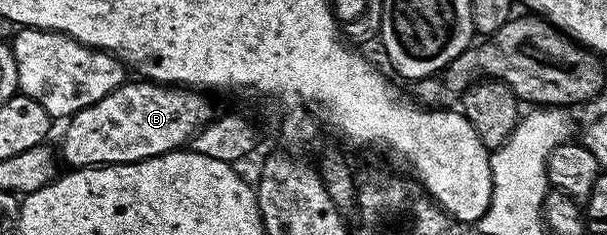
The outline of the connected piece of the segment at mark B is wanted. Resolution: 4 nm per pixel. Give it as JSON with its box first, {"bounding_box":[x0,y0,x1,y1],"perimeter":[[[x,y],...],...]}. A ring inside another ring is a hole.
{"bounding_box":[61,79,213,168],"perimeter":[[[140,79],[138,83],[139,84],[131,84],[131,82],[124,82],[117,90],[105,94],[105,98],[101,98],[101,102],[93,102],[93,106],[85,106],[85,110],[81,110],[76,116],[72,116],[66,121],[67,129],[63,132],[63,152],[61,148],[62,163],[64,160],[67,166],[71,168],[94,168],[101,164],[128,164],[129,162],[137,162],[145,158],[160,156],[166,152],[182,149],[184,145],[190,141],[191,137],[196,136],[196,134],[213,118],[210,102],[203,97],[204,93],[202,91],[196,90],[194,87],[176,86],[174,84],[157,84],[153,80],[145,79]]]}

